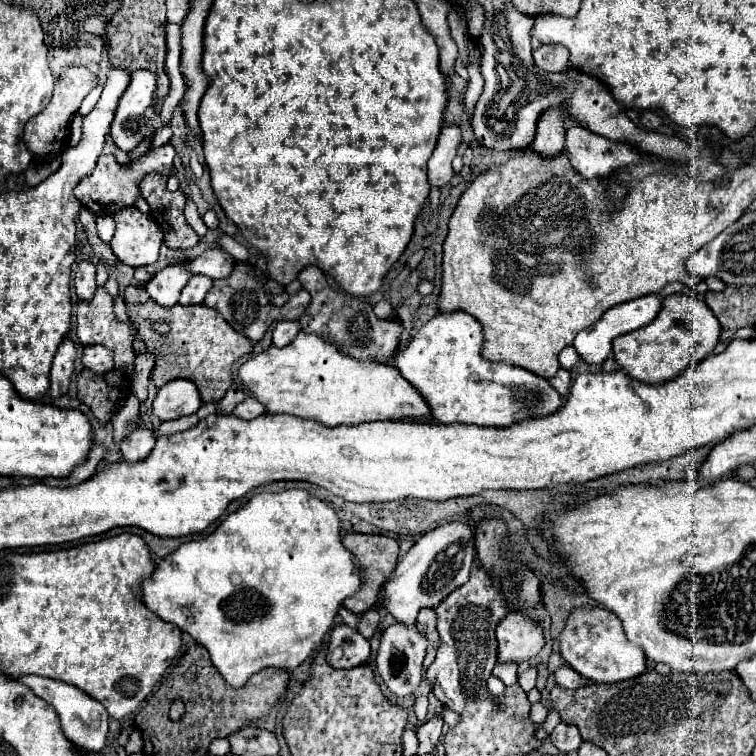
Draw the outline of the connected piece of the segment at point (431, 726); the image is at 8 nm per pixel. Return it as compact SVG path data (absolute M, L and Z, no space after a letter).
M444 705L418 729L418 741L420 741L420 749L418 749L418 755L424 755L424 753L432 753L436 749L436 743L440 739L440 733L442 733L442 713L444 713Z

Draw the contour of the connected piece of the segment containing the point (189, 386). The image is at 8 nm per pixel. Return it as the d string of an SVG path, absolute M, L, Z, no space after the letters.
M168 381L164 387L158 389L158 395L152 403L152 413L160 421L180 419L192 415L200 409L202 399L192 381Z

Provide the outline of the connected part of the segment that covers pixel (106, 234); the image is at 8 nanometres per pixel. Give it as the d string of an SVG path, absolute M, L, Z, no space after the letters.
M98 217L98 235L102 237L102 241L110 243L110 239L114 235L114 221L112 221L112 217Z

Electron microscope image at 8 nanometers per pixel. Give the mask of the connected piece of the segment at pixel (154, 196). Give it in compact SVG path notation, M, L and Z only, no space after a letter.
M146 175L142 181L142 197L152 209L150 215L156 219L156 223L162 225L164 243L172 249L190 249L200 241L200 237L184 219L186 197L182 189L174 193L168 191L166 181L168 179L160 175Z

